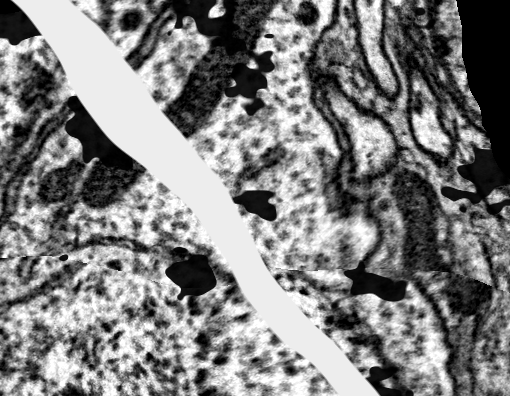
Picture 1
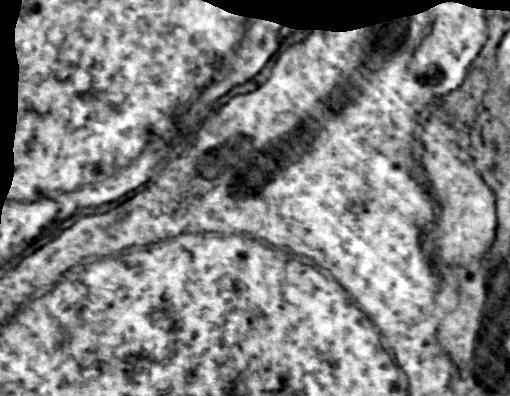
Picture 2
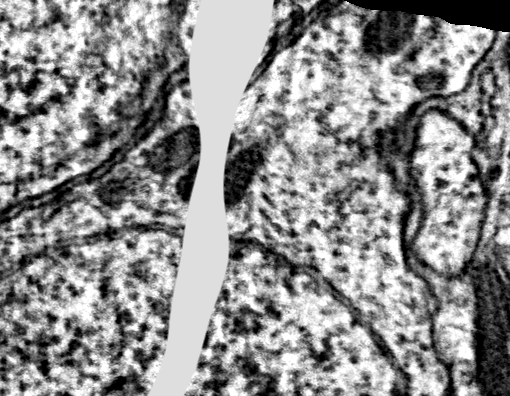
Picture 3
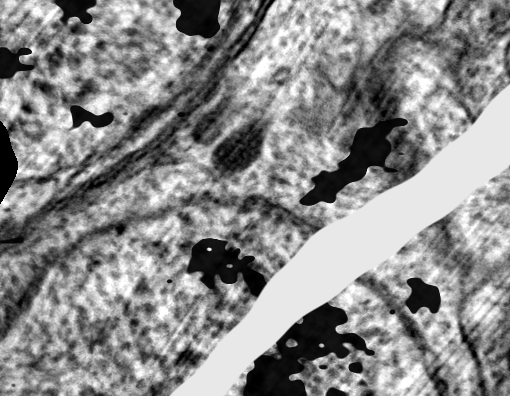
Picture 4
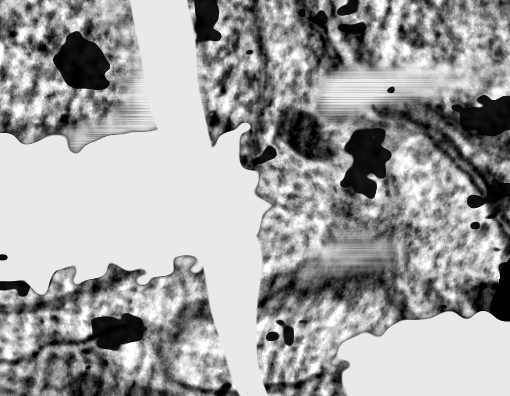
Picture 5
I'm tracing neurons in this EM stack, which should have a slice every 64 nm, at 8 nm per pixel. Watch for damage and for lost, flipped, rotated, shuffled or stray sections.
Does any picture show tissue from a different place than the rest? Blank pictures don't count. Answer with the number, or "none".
none

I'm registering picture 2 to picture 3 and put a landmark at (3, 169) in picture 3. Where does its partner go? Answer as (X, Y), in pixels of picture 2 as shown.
(65, 179)

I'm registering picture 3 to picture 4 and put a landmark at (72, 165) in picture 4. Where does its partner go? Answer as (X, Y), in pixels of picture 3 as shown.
(12, 182)

